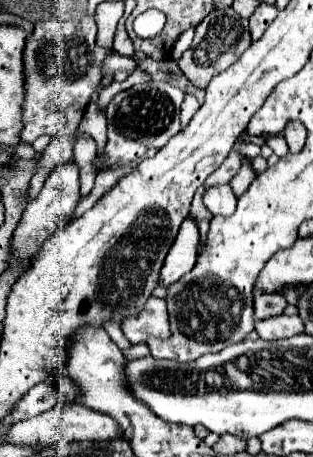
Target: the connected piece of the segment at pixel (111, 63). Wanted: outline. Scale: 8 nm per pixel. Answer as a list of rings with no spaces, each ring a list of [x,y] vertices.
[[[118,52],[116,54],[110,54],[104,62],[102,62],[102,66],[104,66],[104,70],[102,70],[102,80],[108,76],[108,74],[114,74],[114,72],[118,72],[118,70],[126,70],[126,72],[134,72],[136,68],[136,64],[134,64],[134,60],[132,58],[126,58],[126,56],[120,56]]]

